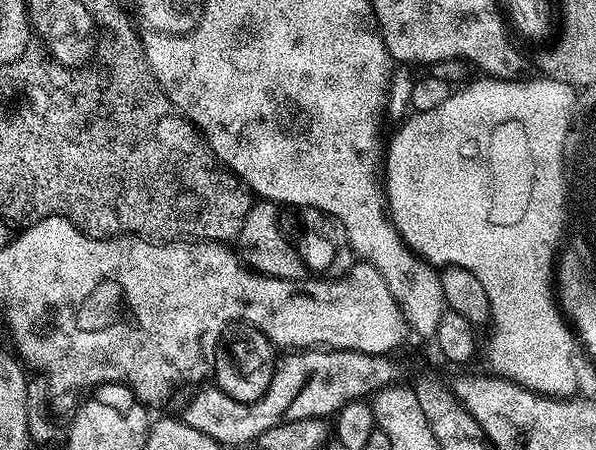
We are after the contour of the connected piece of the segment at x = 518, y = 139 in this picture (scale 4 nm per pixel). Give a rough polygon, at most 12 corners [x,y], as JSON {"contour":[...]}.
{"contour":[[480,79],[383,157],[401,240],[486,288],[494,374],[577,393],[537,280],[574,86]]}

